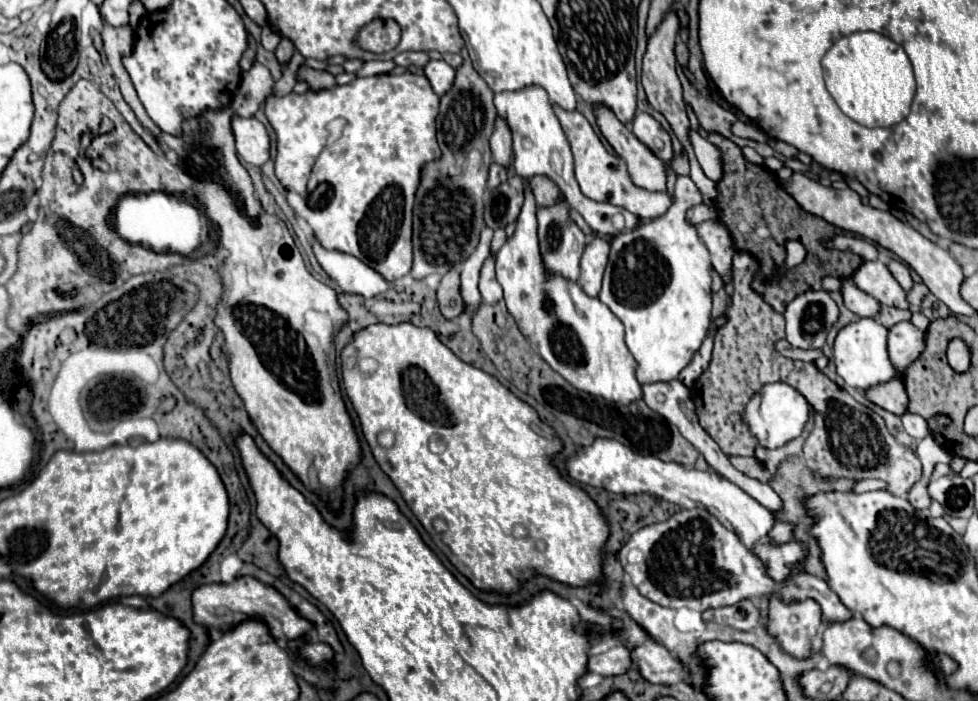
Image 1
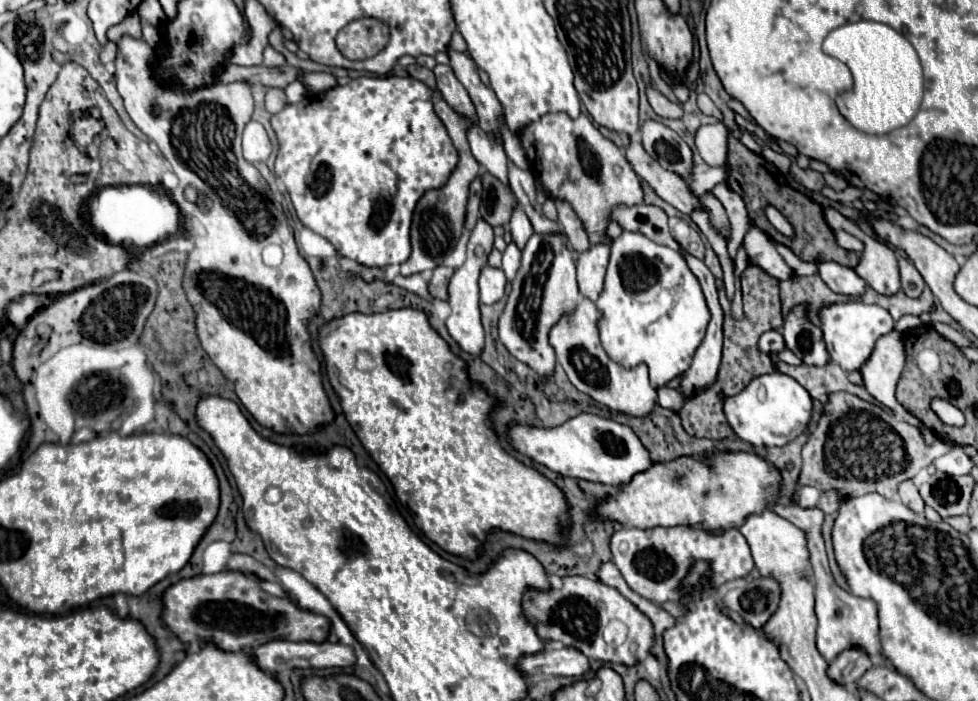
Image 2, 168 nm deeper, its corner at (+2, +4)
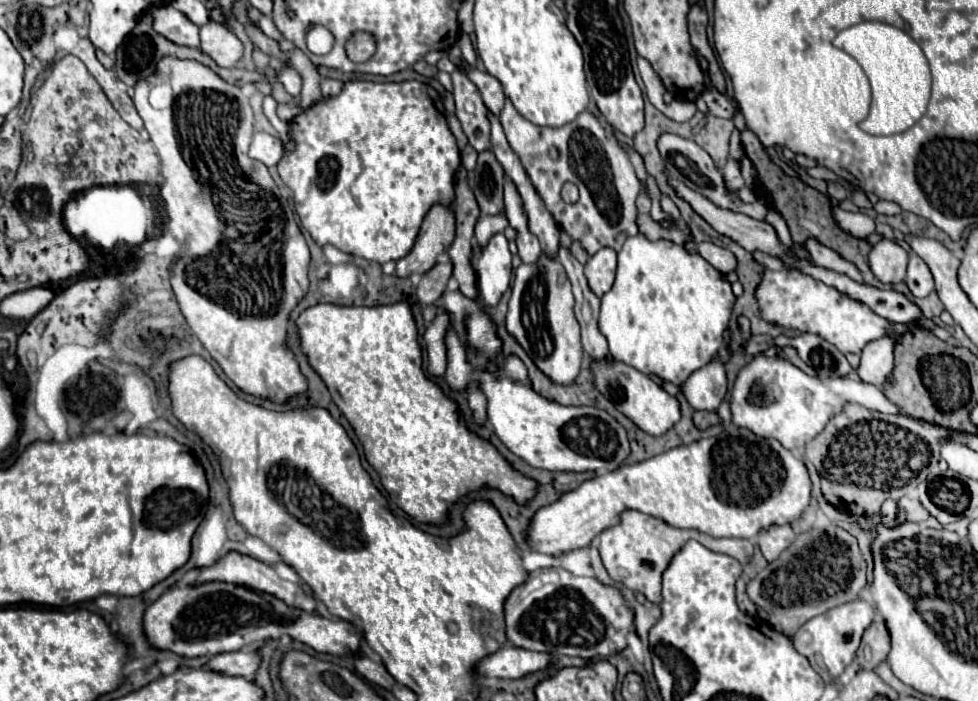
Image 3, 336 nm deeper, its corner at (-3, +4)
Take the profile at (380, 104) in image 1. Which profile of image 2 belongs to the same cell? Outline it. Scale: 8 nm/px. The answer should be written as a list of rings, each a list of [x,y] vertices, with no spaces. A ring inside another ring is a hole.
[[[361,76],[361,78],[351,80],[345,86],[337,86],[327,92],[307,96],[305,100],[297,102],[297,104],[287,104],[281,112],[271,116],[271,126],[279,140],[279,152],[275,158],[275,174],[285,184],[285,188],[291,196],[293,208],[297,212],[297,218],[303,222],[303,226],[317,232],[325,240],[329,240],[341,256],[351,258],[363,266],[373,266],[373,268],[383,268],[389,264],[403,264],[409,258],[409,254],[411,254],[409,226],[411,226],[411,216],[413,216],[413,208],[415,208],[417,200],[423,196],[423,192],[427,192],[431,188],[441,188],[457,164],[457,150],[453,148],[453,144],[445,132],[445,126],[441,124],[441,118],[433,110],[431,96],[433,96],[433,90],[413,76],[379,76],[379,78]]]

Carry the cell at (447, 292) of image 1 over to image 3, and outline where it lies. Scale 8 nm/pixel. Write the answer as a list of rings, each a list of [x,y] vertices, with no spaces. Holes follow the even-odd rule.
[[[436,264],[430,268],[430,272],[424,272],[420,278],[420,284],[416,286],[416,296],[420,304],[434,304],[448,284],[448,278],[452,276],[452,264]]]

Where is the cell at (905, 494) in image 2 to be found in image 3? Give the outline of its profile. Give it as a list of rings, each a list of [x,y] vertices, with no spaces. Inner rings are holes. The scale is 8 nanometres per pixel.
[[[904,496],[898,504],[900,508],[900,518],[902,520],[910,520],[910,522],[926,522],[928,520],[928,512],[922,508],[922,504],[918,502],[918,498],[912,496]]]

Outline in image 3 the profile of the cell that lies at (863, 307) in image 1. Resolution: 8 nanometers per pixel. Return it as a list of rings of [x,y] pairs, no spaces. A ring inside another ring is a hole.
[[[808,238],[804,246],[806,246],[808,254],[812,256],[812,260],[814,260],[818,266],[824,266],[824,268],[828,268],[828,270],[842,272],[842,274],[850,276],[852,280],[856,280],[856,282],[862,282],[862,276],[860,276],[858,268],[856,268],[852,262],[844,260],[844,258],[842,258],[842,256],[838,256],[834,250],[830,250],[830,248],[826,248],[824,244],[820,244],[818,240],[814,240],[814,238]]]

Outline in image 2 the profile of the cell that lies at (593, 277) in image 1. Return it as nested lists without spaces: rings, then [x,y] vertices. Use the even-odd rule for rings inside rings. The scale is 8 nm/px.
[[[593,244],[587,252],[577,258],[577,282],[579,292],[589,300],[597,300],[603,290],[603,276],[609,262],[609,246]]]

